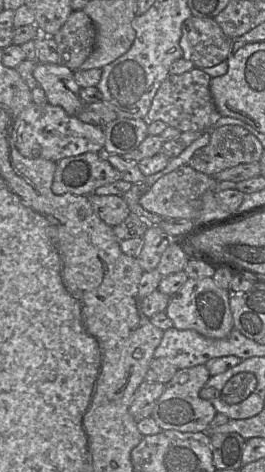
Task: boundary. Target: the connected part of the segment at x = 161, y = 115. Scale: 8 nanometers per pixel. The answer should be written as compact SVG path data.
M193 68L183 74L169 74L160 85L153 98L146 120L163 121L171 126L186 131L208 131L221 117L210 92L211 77L200 68Z

